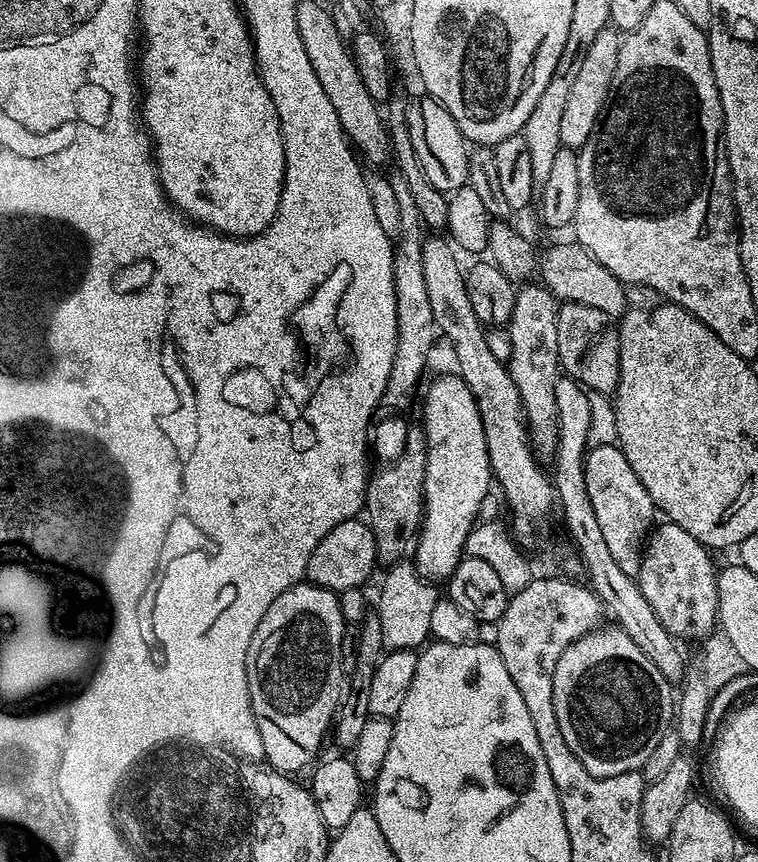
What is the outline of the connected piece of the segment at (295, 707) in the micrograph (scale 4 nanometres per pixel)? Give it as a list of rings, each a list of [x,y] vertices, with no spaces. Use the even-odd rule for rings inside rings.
[[[301,582],[274,598],[270,610],[266,610],[262,622],[258,622],[254,638],[250,638],[248,693],[252,713],[258,734],[262,734],[263,759],[277,770],[306,767],[319,754],[324,735],[328,736],[333,727],[346,688],[344,628],[346,621],[339,595],[329,588]]]

